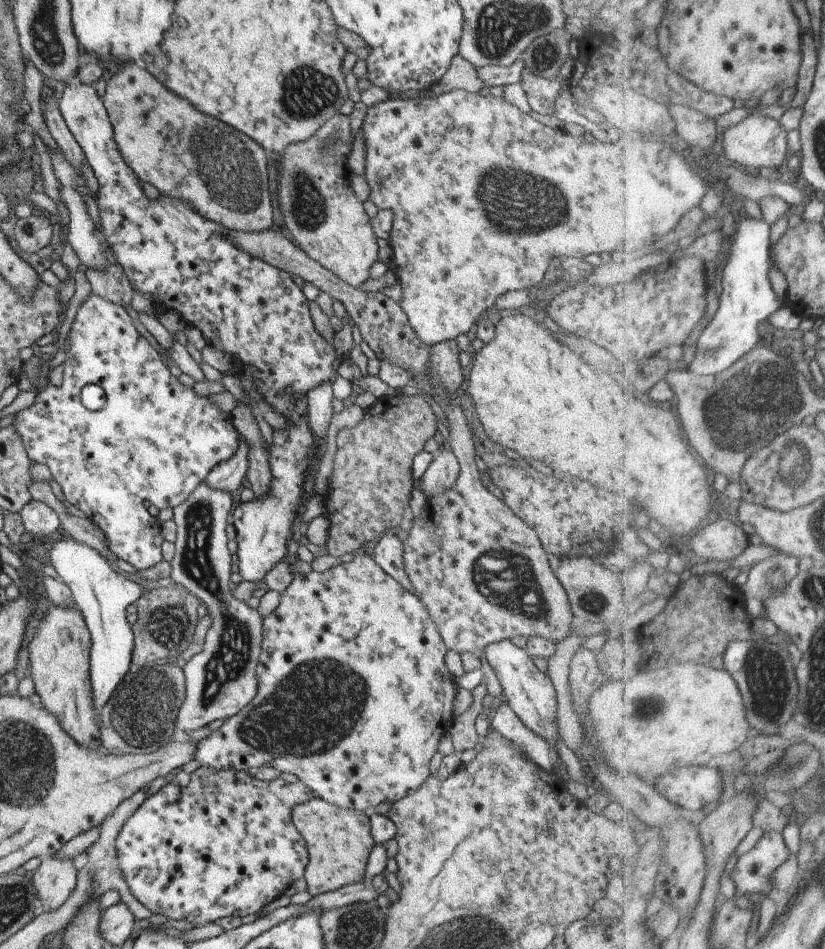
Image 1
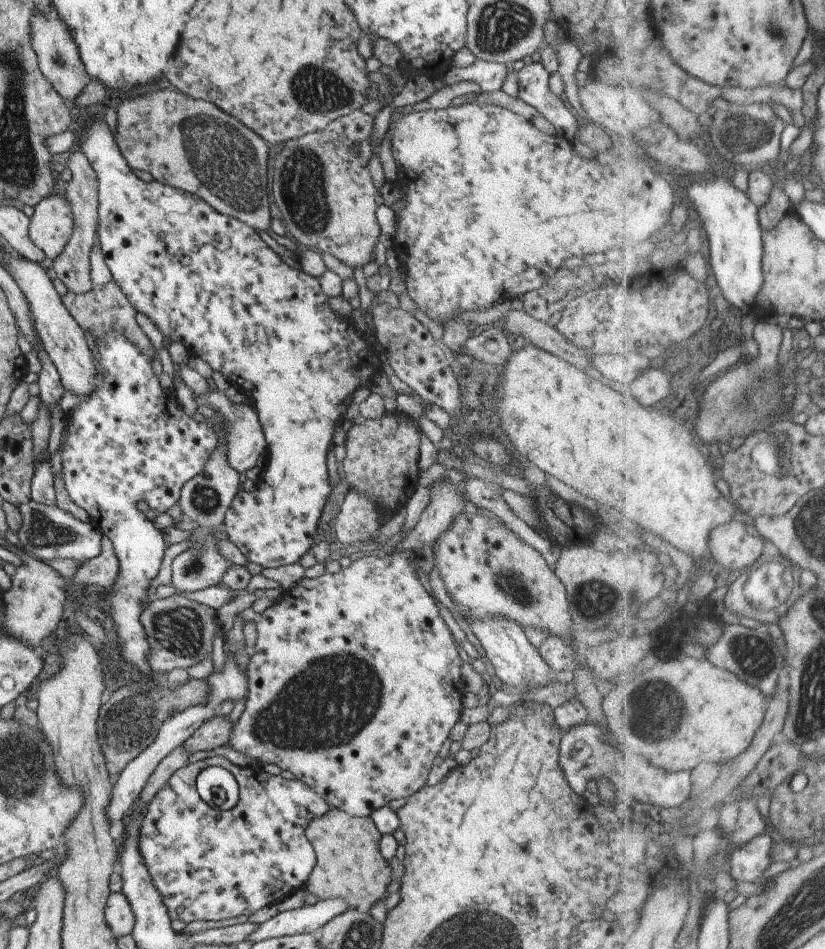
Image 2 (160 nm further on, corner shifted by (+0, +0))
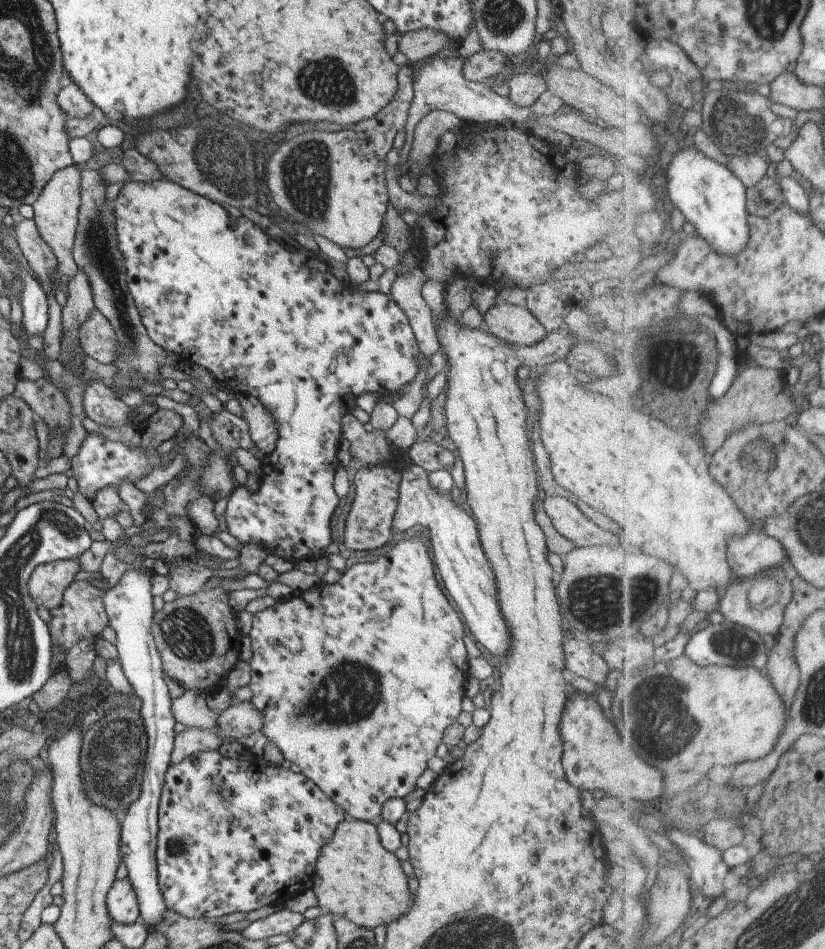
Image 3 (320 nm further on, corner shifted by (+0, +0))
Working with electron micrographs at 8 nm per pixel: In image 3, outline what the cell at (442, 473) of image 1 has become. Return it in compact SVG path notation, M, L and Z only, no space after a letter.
M416 536L405 537L383 556L373 562L359 562L341 572L339 580L333 584L315 586L308 591L294 591L288 601L278 602L252 614L251 628L248 633L251 641L250 681L252 692L249 702L262 714L260 731L267 742L275 743L283 758L299 766L301 774L334 802L345 814L355 821L375 822L380 816L383 803L393 797L407 796L414 790L415 780L435 754L441 742L443 731L455 723L461 711L460 700L464 696L463 683L468 674L468 659L463 644L465 630L455 610L441 593L433 575L433 566L425 546Z

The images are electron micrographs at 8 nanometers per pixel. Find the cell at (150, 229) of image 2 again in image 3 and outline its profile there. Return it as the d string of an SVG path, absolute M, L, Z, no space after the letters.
M166 180L148 182L128 181L113 201L114 227L119 251L121 251L126 272L126 285L133 304L139 313L147 336L160 349L178 358L178 363L197 364L205 368L217 383L228 387L233 394L254 396L272 415L278 424L278 435L273 452L265 455L259 468L259 488L255 493L247 492L245 487L233 489L225 504L224 518L226 530L235 537L240 546L257 543L267 553L277 555L295 564L301 559L314 559L325 554L323 550L331 543L329 520L337 506L338 496L332 487L333 473L339 461L335 457L342 432L341 417L351 412L360 394L372 392L378 397L390 396L397 390L406 388L413 380L418 366L418 344L403 310L389 299L385 293L368 293L349 286L333 276L327 262L320 261L311 251L291 252L286 247L266 235L257 225L243 216L232 217L218 203L208 200Z

